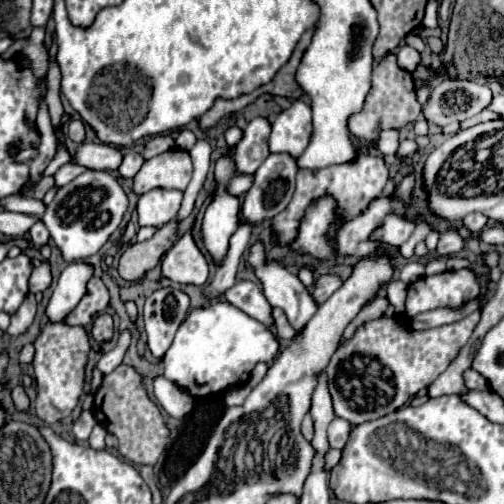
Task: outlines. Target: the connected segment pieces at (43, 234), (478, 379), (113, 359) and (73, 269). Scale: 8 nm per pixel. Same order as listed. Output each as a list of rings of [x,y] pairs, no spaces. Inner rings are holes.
[[[41,220],[29,230],[29,236],[31,236],[31,246],[35,250],[41,250],[45,244],[49,244],[49,232]]]
[[[467,370],[463,374],[463,380],[465,380],[465,386],[469,390],[487,390],[487,380],[483,380],[483,376],[479,376],[479,372],[473,372],[473,370]]]
[[[121,330],[121,336],[119,336],[117,346],[115,346],[109,354],[103,354],[101,360],[99,360],[99,364],[97,364],[97,368],[99,368],[103,374],[113,372],[113,370],[121,364],[123,354],[125,354],[125,350],[127,350],[127,346],[129,346],[129,340],[131,340],[131,330]]]
[[[69,264],[47,304],[47,316],[51,322],[63,322],[63,318],[79,304],[85,296],[85,284],[91,278],[93,268],[89,264]]]

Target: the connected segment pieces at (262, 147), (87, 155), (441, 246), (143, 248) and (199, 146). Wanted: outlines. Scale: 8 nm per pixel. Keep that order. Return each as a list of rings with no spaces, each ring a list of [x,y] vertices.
[[[255,118],[247,124],[241,142],[235,146],[235,172],[255,174],[259,164],[269,156],[267,138],[271,126],[265,118]]]
[[[85,142],[81,144],[75,154],[71,164],[79,164],[83,168],[89,170],[117,170],[119,164],[123,160],[123,154],[119,148],[111,146],[111,144],[95,144],[95,142]]]
[[[443,232],[441,240],[437,244],[437,254],[441,254],[441,256],[453,256],[453,254],[459,254],[463,248],[465,248],[465,240],[459,234],[455,234],[455,232]]]
[[[169,222],[157,230],[151,240],[131,244],[119,260],[119,276],[127,282],[139,282],[151,268],[155,268],[161,256],[173,246],[177,240],[177,224]]]
[[[197,140],[195,146],[189,151],[193,162],[193,178],[185,190],[185,196],[183,196],[183,202],[181,202],[181,208],[179,208],[179,214],[175,218],[177,224],[181,224],[193,210],[193,204],[195,204],[195,198],[205,182],[205,176],[209,172],[211,164],[211,154],[213,149],[208,141]]]

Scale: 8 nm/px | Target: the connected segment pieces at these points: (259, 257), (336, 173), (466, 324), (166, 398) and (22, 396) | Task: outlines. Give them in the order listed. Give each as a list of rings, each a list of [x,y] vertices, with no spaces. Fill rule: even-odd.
[[[257,240],[255,244],[251,244],[249,252],[247,252],[247,258],[249,258],[249,264],[257,276],[257,280],[261,282],[263,286],[263,294],[265,298],[269,300],[271,306],[279,306],[281,310],[285,310],[289,322],[293,324],[295,330],[301,330],[309,320],[311,316],[317,312],[317,306],[315,306],[315,300],[311,298],[311,294],[307,292],[307,288],[301,284],[301,280],[289,272],[287,268],[283,268],[279,262],[275,260],[267,260],[267,254],[265,254],[265,246],[261,240]]]
[[[357,150],[355,160],[351,160],[351,164],[335,164],[335,166],[327,166],[321,170],[299,170],[297,174],[297,190],[295,196],[291,200],[291,204],[273,218],[273,228],[279,234],[279,244],[291,244],[291,240],[297,234],[297,226],[299,220],[305,214],[305,208],[319,196],[331,194],[337,204],[339,204],[339,212],[345,218],[353,218],[357,216],[373,198],[379,198],[383,194],[383,188],[389,180],[389,168],[383,160],[383,156],[373,156],[365,150]]]
[[[475,310],[461,322],[429,330],[411,330],[411,326],[397,316],[381,316],[361,324],[353,338],[339,344],[327,366],[335,414],[353,426],[359,426],[405,406],[457,358],[477,326],[479,314],[481,312]]]
[[[157,378],[153,382],[155,386],[155,396],[159,400],[159,404],[165,408],[165,412],[173,418],[183,418],[187,414],[191,414],[195,398],[187,392],[181,390],[177,384],[167,382],[165,378]]]
[[[13,386],[11,388],[11,398],[13,398],[13,402],[15,402],[15,408],[17,410],[21,410],[21,412],[25,412],[25,410],[29,410],[29,398],[27,398],[27,394],[25,394],[25,390],[23,390],[23,386]]]

